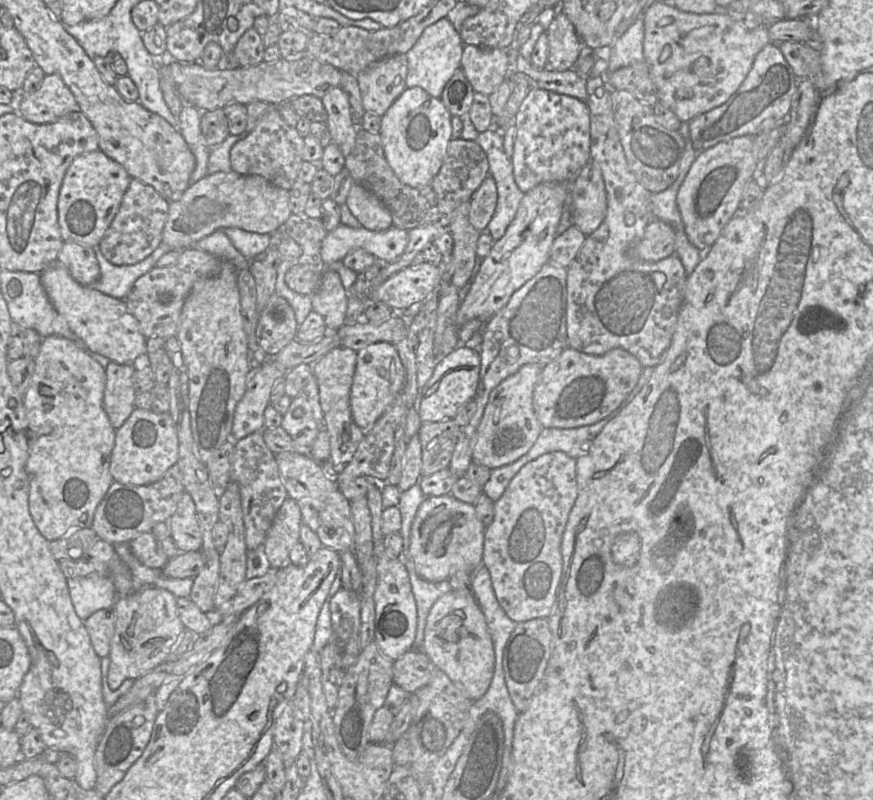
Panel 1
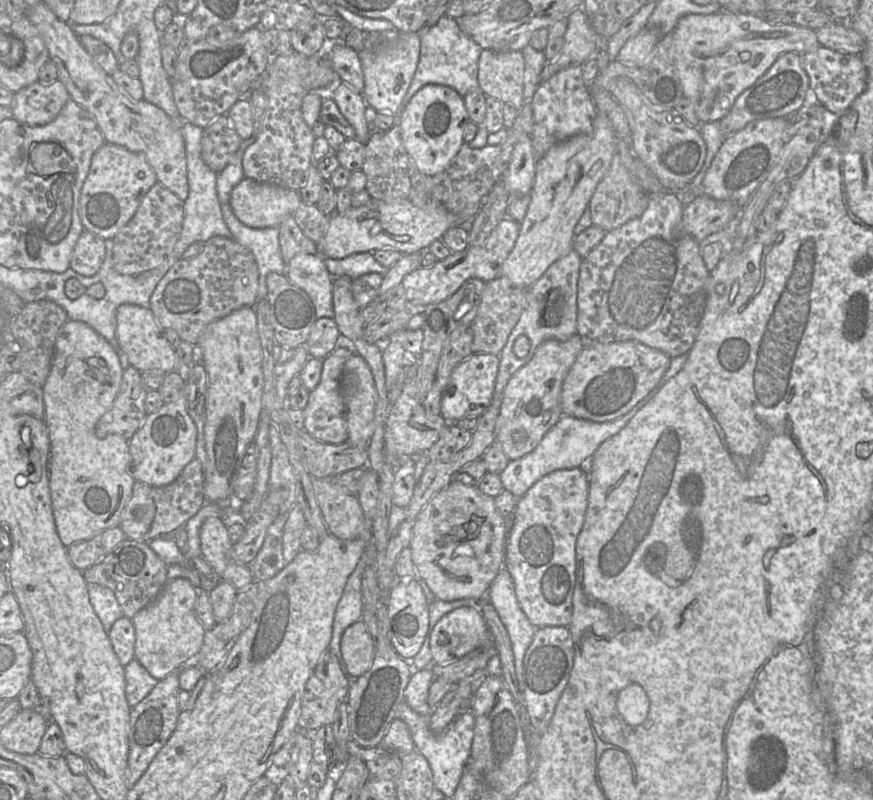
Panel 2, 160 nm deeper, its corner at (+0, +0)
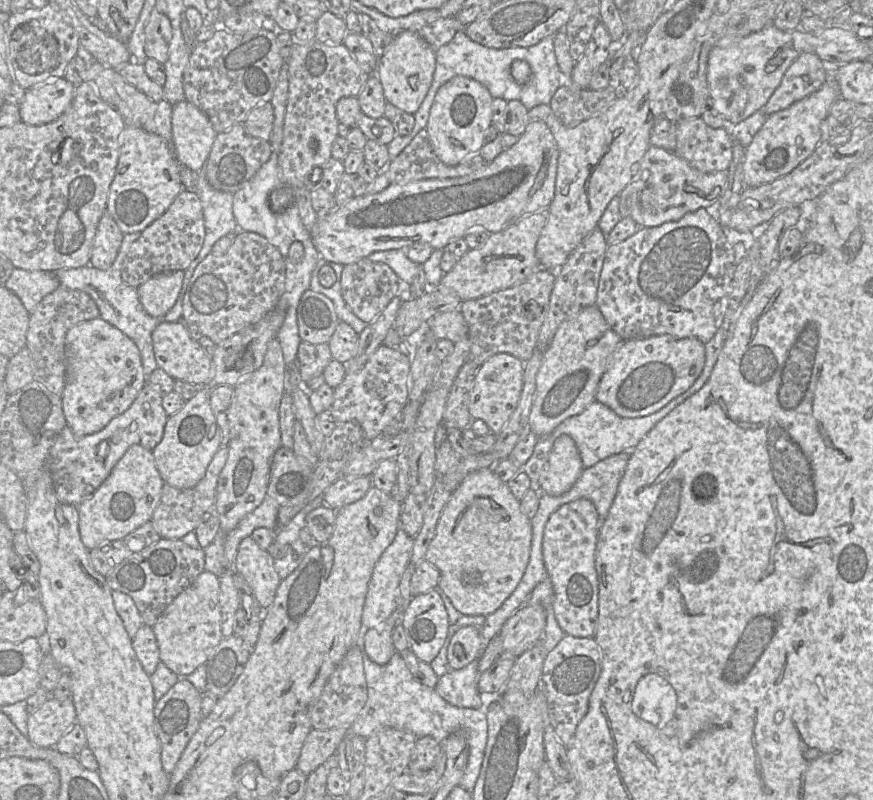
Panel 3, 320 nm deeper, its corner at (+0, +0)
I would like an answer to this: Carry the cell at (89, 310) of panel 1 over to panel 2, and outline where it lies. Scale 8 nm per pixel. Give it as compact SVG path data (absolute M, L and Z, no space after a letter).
M122 304L116 311L116 347L123 368L132 366L141 372L156 371L167 374L177 371L175 347L168 341L149 308Z

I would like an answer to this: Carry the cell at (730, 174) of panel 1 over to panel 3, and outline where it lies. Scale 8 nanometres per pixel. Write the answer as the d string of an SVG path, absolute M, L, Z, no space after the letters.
M829 78L820 89L786 109L768 116L751 143L745 148L742 180L745 187L772 182L791 172L808 158L822 141L822 123L833 102L840 97L835 79Z

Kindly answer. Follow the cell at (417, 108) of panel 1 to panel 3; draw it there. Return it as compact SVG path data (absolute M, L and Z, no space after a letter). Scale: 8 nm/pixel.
M456 76L438 89L425 130L435 154L444 164L455 166L479 152L485 144L486 131L492 125L492 101L485 86L464 76Z

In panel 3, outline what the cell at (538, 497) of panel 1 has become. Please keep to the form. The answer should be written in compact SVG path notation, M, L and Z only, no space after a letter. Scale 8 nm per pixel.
M581 498L562 505L548 519L542 539L547 579L552 585L551 612L566 635L593 638L599 613L595 551L600 516L593 503Z

